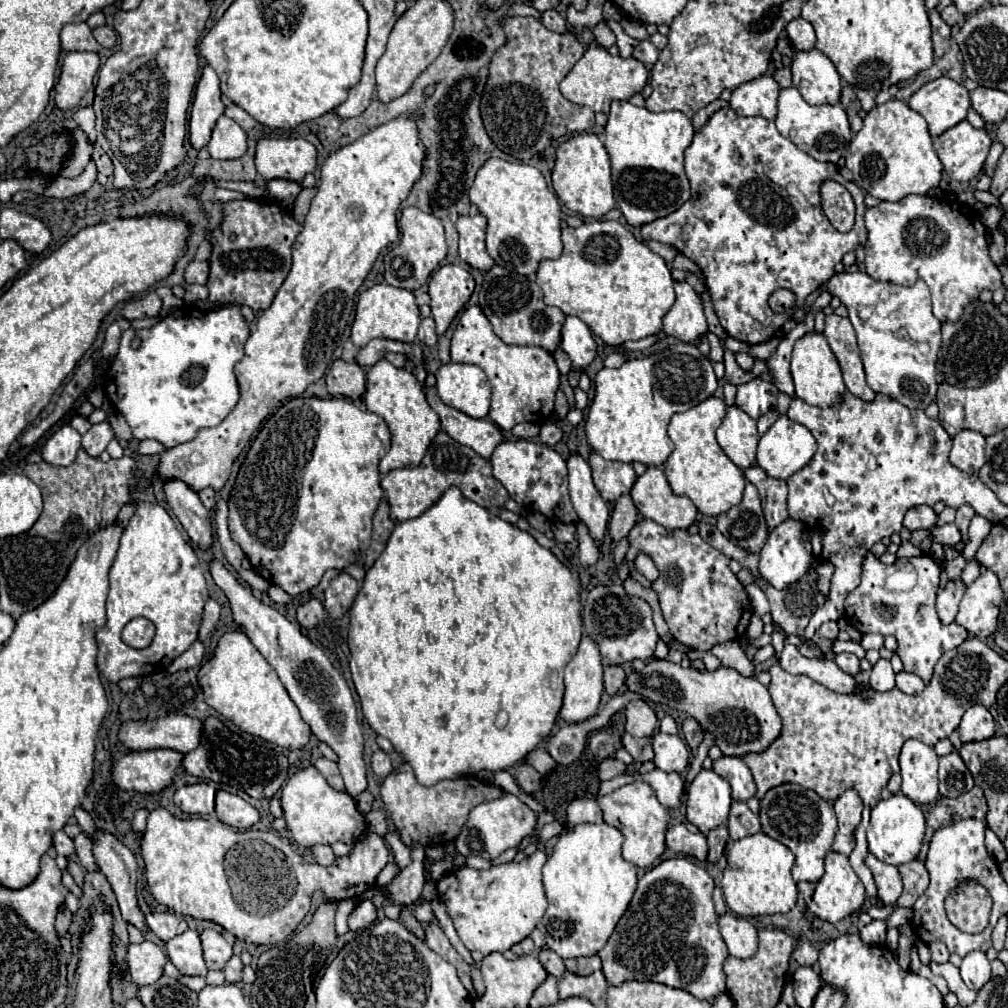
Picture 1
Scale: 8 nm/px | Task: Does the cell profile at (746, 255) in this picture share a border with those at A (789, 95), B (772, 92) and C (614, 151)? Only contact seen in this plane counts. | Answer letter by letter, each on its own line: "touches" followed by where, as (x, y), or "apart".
A: touches (799, 148)
B: touches (749, 116)
C: touches (688, 182)

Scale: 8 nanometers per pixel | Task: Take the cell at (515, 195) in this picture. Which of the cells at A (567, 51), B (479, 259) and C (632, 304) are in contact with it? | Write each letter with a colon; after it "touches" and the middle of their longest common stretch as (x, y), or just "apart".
A: touches (519, 161)
B: touches (484, 236)
C: touches (552, 259)

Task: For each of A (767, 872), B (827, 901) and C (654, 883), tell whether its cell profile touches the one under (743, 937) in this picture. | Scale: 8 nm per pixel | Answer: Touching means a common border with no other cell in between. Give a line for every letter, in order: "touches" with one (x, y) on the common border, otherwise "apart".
A: touches (738, 915)
B: apart
C: touches (722, 937)

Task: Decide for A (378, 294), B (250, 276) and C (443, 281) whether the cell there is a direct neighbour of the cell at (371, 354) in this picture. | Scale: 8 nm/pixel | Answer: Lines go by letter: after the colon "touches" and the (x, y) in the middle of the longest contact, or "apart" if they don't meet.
A: touches (387, 339)
B: apart
C: apart

